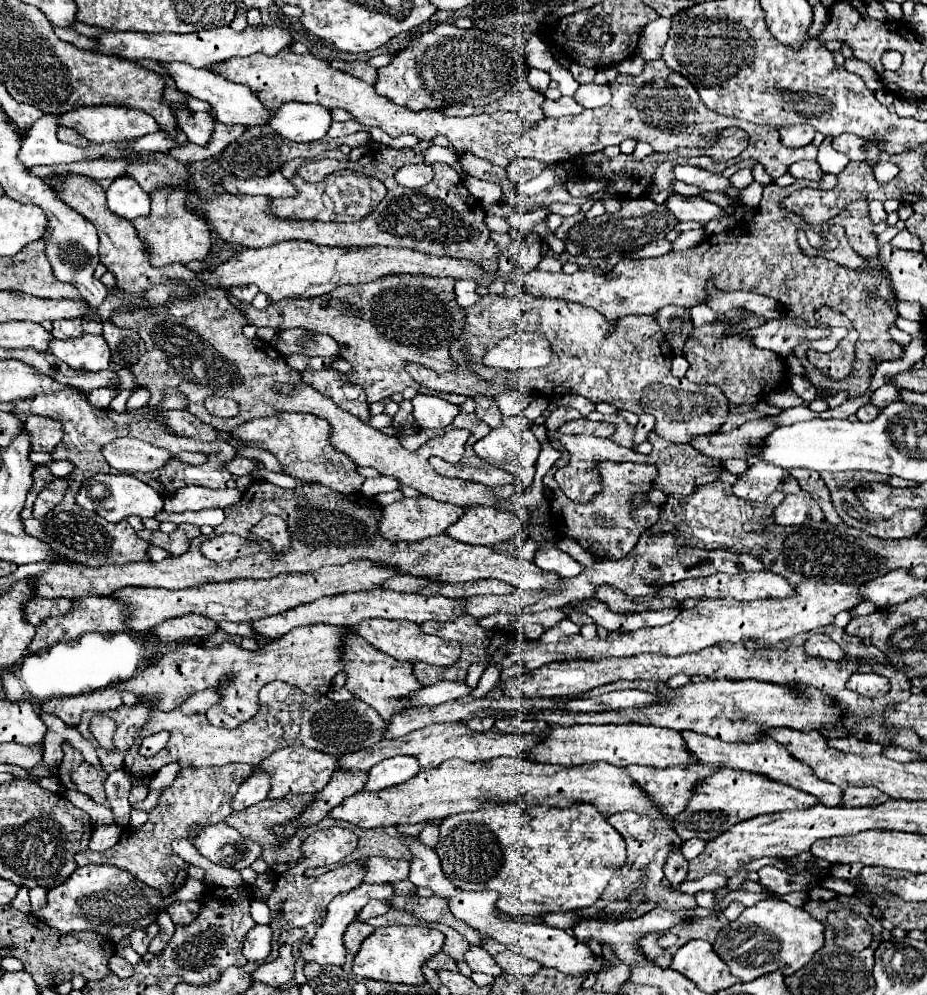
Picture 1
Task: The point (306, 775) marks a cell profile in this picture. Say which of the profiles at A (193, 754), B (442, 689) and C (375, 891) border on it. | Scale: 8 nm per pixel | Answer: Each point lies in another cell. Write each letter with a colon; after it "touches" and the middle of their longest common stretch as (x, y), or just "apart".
A: touches (297, 745)
B: apart
C: apart

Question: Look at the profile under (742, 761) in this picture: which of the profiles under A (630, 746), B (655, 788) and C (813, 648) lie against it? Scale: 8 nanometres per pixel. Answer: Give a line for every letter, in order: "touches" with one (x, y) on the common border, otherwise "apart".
A: touches (688, 748)
B: touches (709, 765)
C: apart

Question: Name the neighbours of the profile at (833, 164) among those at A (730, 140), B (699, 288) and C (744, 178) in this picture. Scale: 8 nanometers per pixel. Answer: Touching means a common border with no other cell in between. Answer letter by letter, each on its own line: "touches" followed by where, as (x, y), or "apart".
A: apart
B: touches (830, 173)
C: apart

